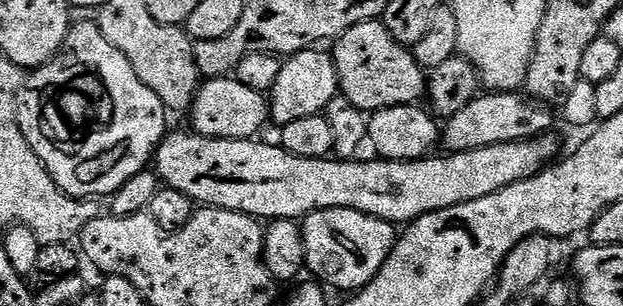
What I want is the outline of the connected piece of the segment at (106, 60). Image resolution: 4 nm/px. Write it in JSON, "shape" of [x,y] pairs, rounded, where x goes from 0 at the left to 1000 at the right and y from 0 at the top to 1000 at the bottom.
{"shape":[[[154,72],[143,78],[119,75],[112,88],[108,124],[101,137],[101,150],[91,170],[85,193],[77,196],[64,222],[51,225],[42,245],[40,284],[35,288],[27,310],[27,382],[30,386],[30,412],[37,425],[37,438],[43,451],[43,464],[50,477],[50,490],[56,490],[56,503],[69,529],[69,542],[82,569],[82,582],[108,637],[119,647],[162,647],[156,641],[180,644],[181,631],[191,621],[191,608],[197,608],[197,595],[204,595],[204,582],[217,582],[217,569],[234,559],[233,536],[247,520],[249,500],[260,458],[268,441],[268,415],[265,418],[265,376],[268,356],[262,330],[255,320],[255,307],[249,307],[249,294],[242,294],[242,281],[236,281],[223,255],[223,242],[217,242],[217,229],[210,216],[210,203],[204,203],[204,190],[197,176],[191,176],[191,163],[185,163],[185,150],[178,150],[178,137],[172,137],[172,124],[165,124],[162,92]]]}

